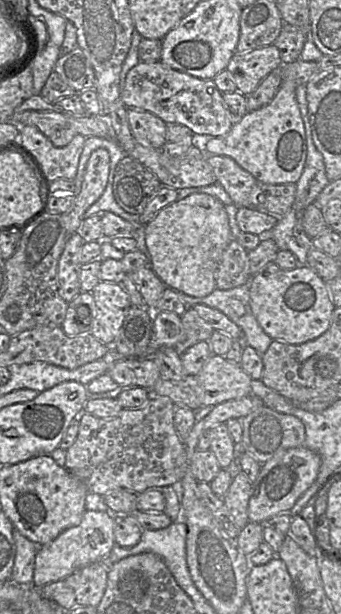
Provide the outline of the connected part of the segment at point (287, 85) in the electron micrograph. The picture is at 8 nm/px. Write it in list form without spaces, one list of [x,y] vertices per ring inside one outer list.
[[[282,82],[273,100],[264,107],[247,112],[242,120],[232,126],[224,136],[203,141],[206,154],[228,156],[258,181],[265,184],[296,184],[300,179],[307,156],[307,135],[292,82]]]

